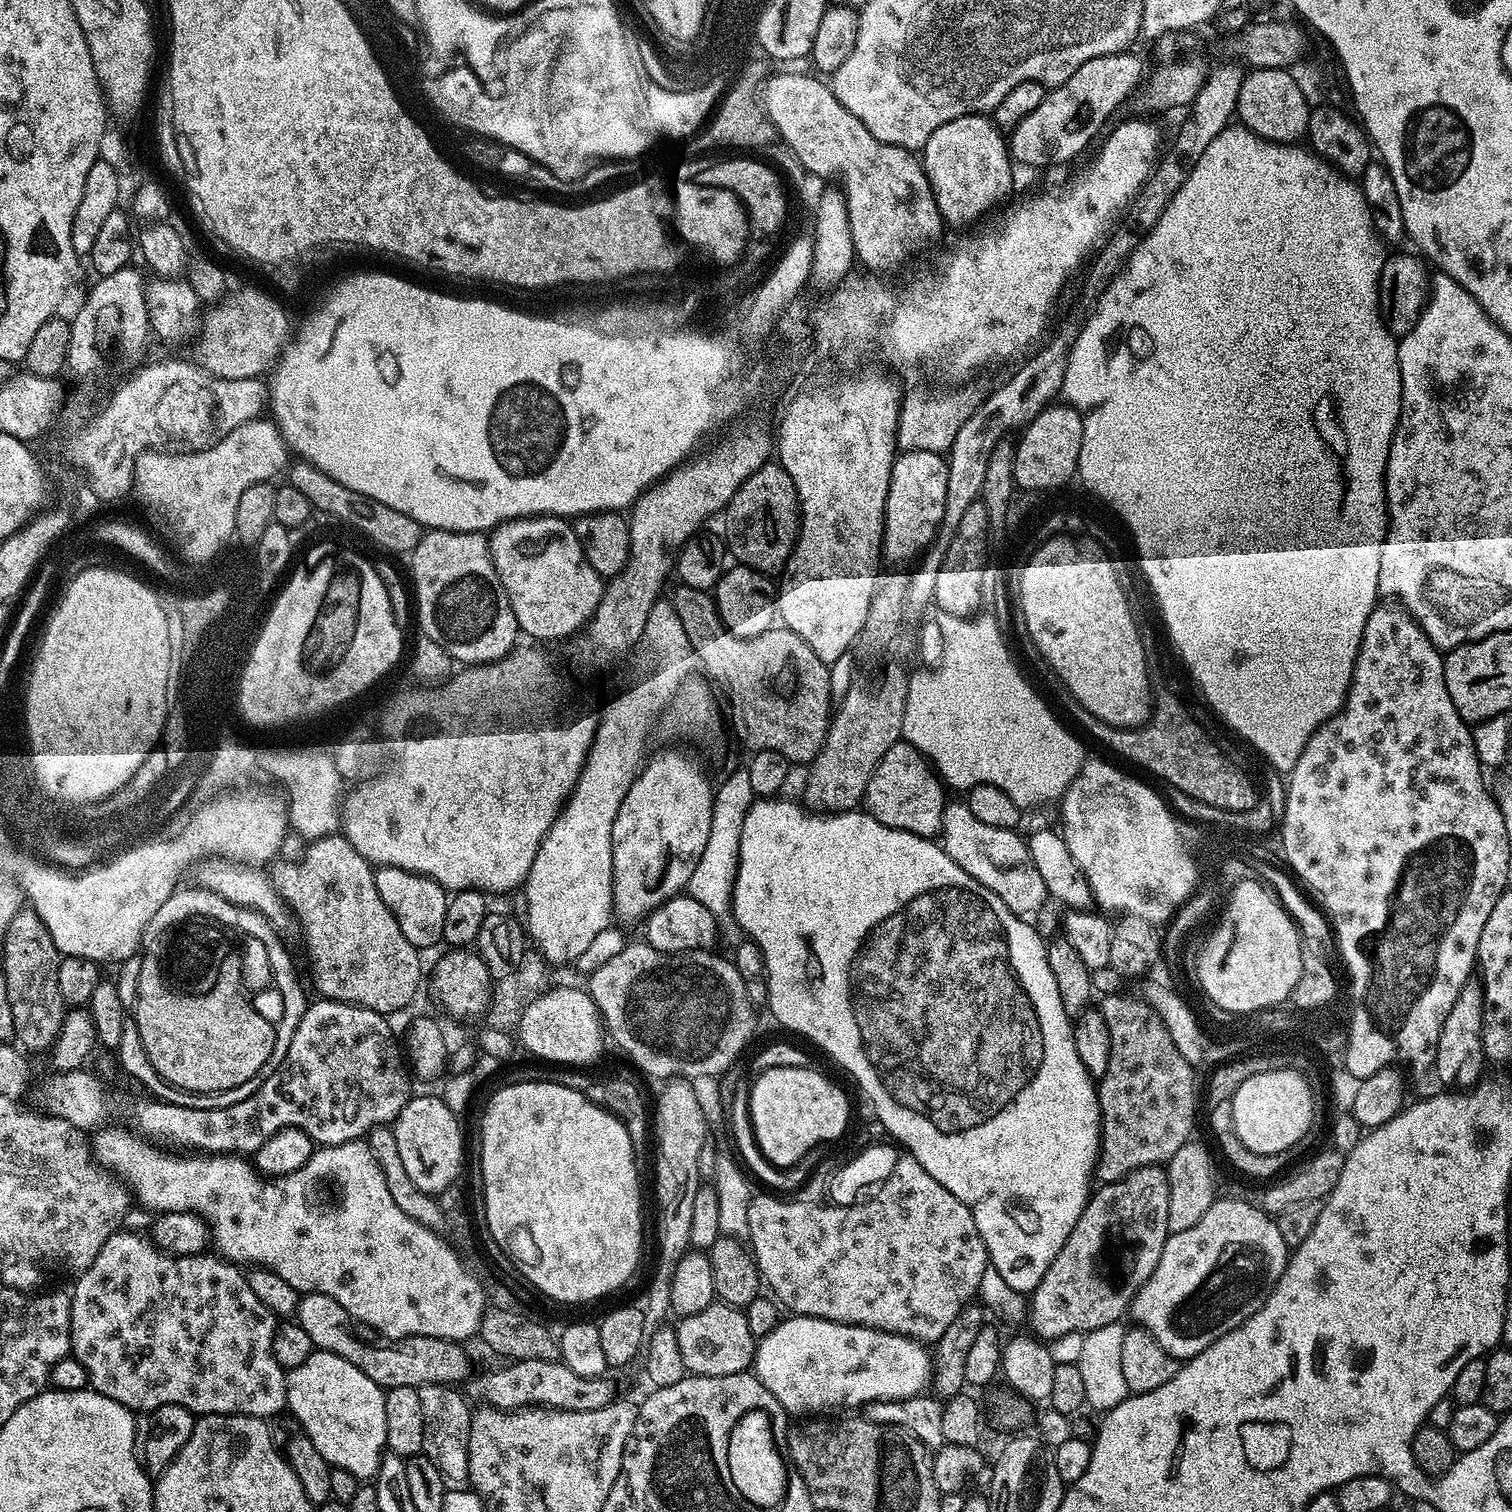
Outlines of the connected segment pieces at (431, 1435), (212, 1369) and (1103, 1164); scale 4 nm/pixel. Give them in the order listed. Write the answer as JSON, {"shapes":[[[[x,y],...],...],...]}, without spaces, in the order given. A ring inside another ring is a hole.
{"shapes":[[[[424,1384],[419,1388],[424,1422],[421,1451],[439,1469],[443,1478],[460,1486],[469,1481],[470,1426],[474,1414],[467,1404],[467,1397],[456,1389],[453,1385],[445,1384]]],[[[118,1230],[98,1250],[94,1262],[89,1268],[79,1273],[76,1289],[71,1289],[72,1302],[72,1350],[71,1355],[76,1357],[82,1366],[86,1366],[88,1383],[91,1391],[100,1392],[106,1398],[118,1402],[133,1413],[150,1414],[155,1408],[167,1404],[177,1404],[190,1410],[197,1417],[210,1414],[238,1414],[239,1416],[258,1416],[273,1418],[281,1411],[285,1411],[288,1402],[288,1382],[285,1369],[274,1358],[272,1343],[274,1330],[278,1323],[277,1317],[271,1309],[263,1305],[258,1296],[254,1294],[247,1281],[245,1273],[233,1261],[223,1255],[206,1256],[207,1254],[173,1254],[153,1242],[147,1235],[139,1236],[136,1232]]],[[[1105,995],[1098,1004],[1110,1034],[1109,1064],[1104,1076],[1098,1080],[1100,1154],[1096,1157],[1094,1176],[1100,1184],[1113,1184],[1151,1164],[1163,1165],[1194,1136],[1190,1116],[1170,1116],[1176,1114],[1176,1110],[1156,1110],[1154,1114],[1154,1098],[1150,1098],[1150,1070],[1144,1070],[1144,1066],[1150,1064],[1152,1046],[1162,1042],[1166,1044],[1164,1028],[1153,1015],[1155,1009],[1147,999],[1122,995]]]]}

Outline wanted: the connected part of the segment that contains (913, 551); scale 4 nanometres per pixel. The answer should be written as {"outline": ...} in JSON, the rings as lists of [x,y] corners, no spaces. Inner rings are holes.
{"outline":[[[906,452],[897,455],[892,463],[892,477],[888,487],[888,500],[884,503],[884,543],[882,556],[888,560],[915,561],[936,536],[946,507],[948,461],[939,452]]]}

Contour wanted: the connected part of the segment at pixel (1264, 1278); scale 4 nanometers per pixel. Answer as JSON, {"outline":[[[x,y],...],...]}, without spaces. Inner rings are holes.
{"outline":[[[1217,1198],[1190,1230],[1169,1235],[1154,1274],[1132,1300],[1131,1315],[1136,1315],[1135,1323],[1147,1329],[1177,1361],[1189,1360],[1230,1330],[1242,1326],[1264,1305],[1289,1259],[1288,1243],[1282,1238],[1276,1220],[1263,1207],[1256,1205],[1255,1208],[1244,1200]]]}

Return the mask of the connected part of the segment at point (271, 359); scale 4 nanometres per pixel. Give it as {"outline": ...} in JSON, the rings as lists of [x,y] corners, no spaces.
{"outline":[[[248,288],[237,296],[229,295],[215,305],[209,311],[212,313],[208,317],[205,315],[202,320],[198,336],[201,339],[199,367],[223,380],[254,380],[263,377],[263,372],[267,373],[279,361],[290,340],[288,312],[283,303],[276,308],[280,300],[272,304],[276,298],[268,292],[255,292]]]}

